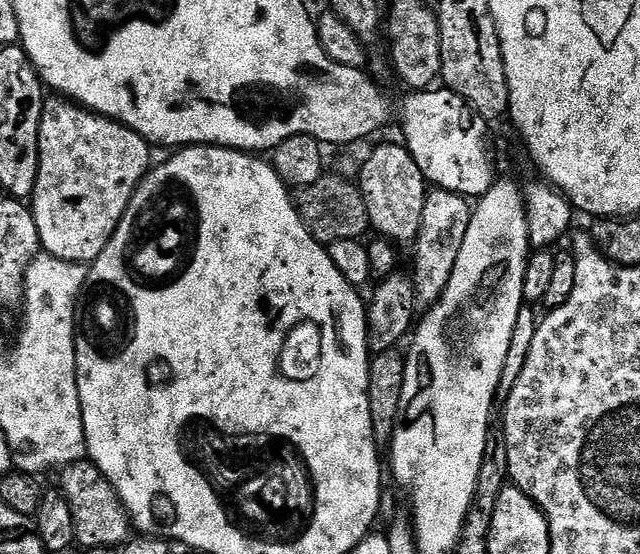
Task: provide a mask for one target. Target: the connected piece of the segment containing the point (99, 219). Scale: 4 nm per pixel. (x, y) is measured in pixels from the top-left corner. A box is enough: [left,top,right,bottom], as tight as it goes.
[29,98,153,266]

